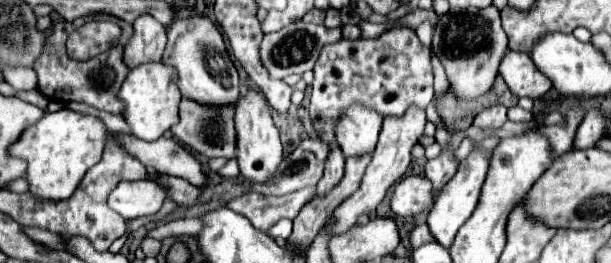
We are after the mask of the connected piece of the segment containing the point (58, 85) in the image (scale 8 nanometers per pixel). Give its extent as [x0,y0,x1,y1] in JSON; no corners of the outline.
[33,18,133,114]

